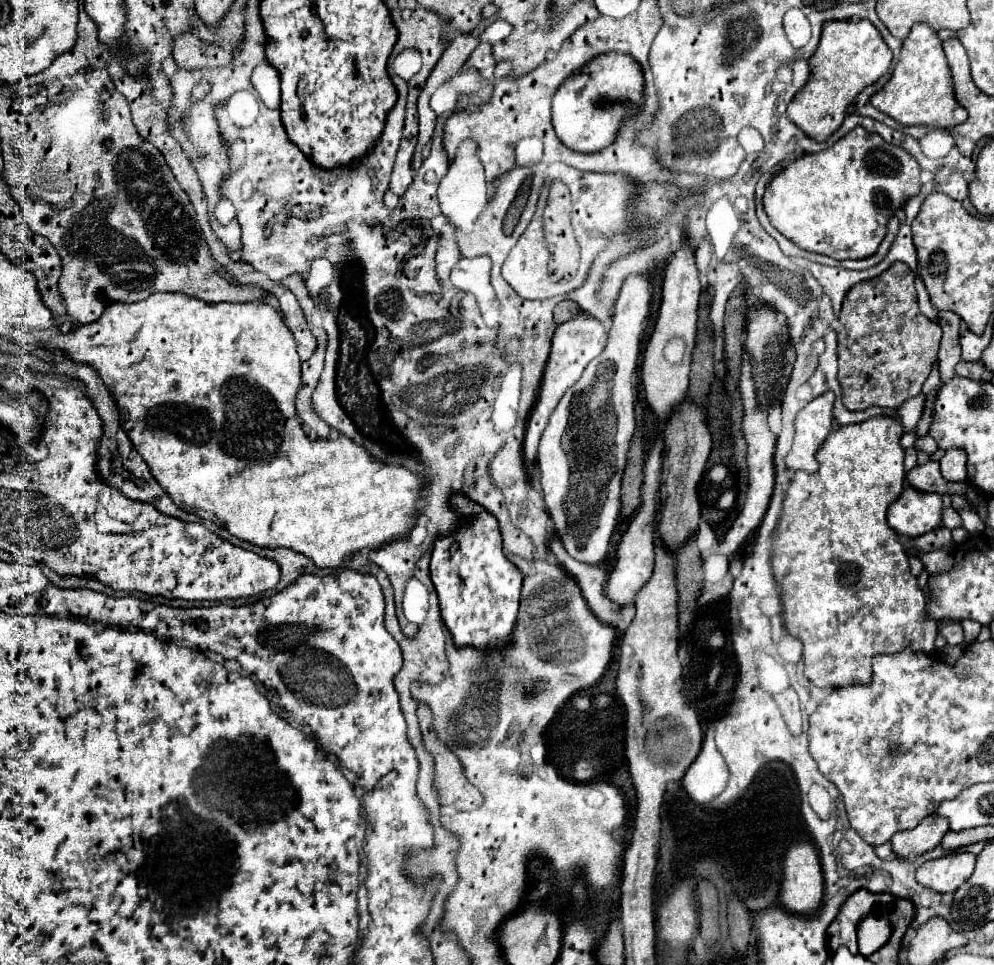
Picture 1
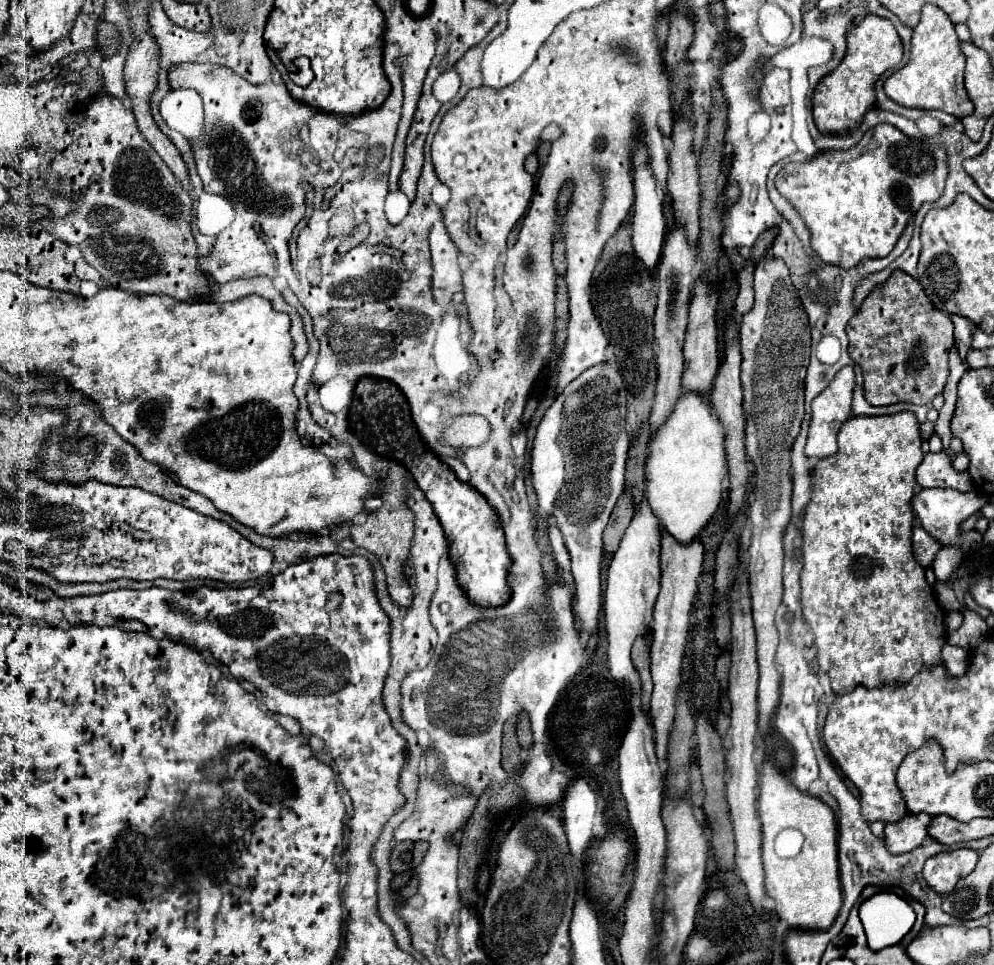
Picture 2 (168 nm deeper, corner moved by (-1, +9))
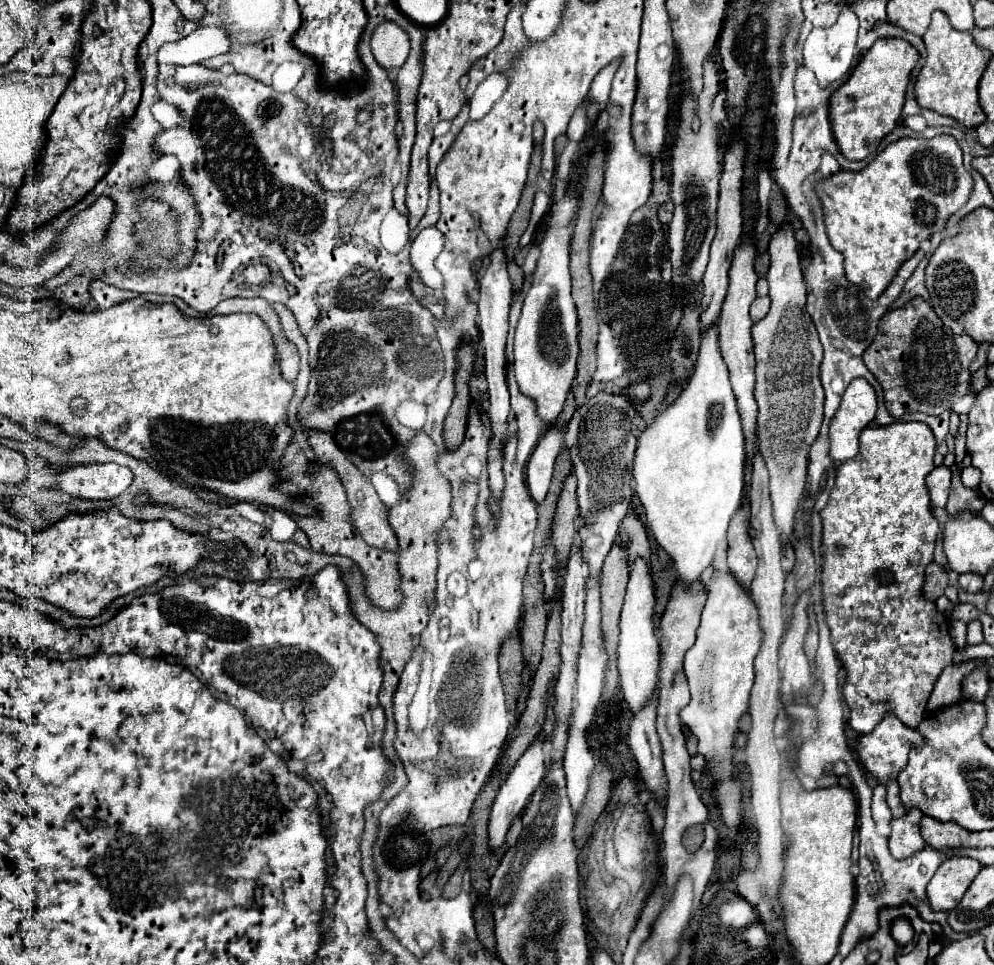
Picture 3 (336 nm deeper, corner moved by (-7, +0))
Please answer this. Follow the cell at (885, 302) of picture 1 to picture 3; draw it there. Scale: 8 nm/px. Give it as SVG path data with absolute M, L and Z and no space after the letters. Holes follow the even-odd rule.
M910 299L900 309L890 309L886 315L882 315L878 323L878 341L874 341L864 351L864 363L870 369L870 373L876 377L876 381L882 385L884 391L884 405L886 411L898 419L904 413L910 411L922 411L928 415L940 415L942 411L952 409L954 401L966 395L968 383L970 383L970 371L968 363L976 357L976 343L970 339L970 335L954 335L950 327L944 327L934 309L924 299Z

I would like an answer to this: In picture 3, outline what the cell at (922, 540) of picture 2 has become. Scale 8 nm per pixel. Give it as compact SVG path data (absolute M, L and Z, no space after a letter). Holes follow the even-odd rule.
M932 561L926 567L926 583L924 583L924 595L930 601L936 601L940 595L944 595L944 589L948 585L948 573L942 565Z

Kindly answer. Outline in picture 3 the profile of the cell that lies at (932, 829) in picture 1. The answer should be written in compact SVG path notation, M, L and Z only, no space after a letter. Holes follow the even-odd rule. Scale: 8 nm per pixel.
M918 809L908 811L900 819L892 819L890 853L894 859L906 859L926 847L920 835L920 819L922 819L922 813Z

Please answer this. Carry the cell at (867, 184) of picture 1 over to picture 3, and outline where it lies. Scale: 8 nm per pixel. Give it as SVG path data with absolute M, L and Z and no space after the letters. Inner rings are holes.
M938 135L934 139L898 139L878 153L862 171L838 171L814 183L814 193L822 203L830 245L844 255L846 279L858 285L870 299L878 299L898 267L920 247L920 241L930 239L934 231L940 231L946 217L966 203L970 189L972 177L964 169L962 149L952 135Z

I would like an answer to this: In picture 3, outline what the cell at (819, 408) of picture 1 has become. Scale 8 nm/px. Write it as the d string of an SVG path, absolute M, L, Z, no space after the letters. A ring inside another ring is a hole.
M854 379L830 421L830 459L842 463L858 453L858 435L876 415L876 393L866 379Z

